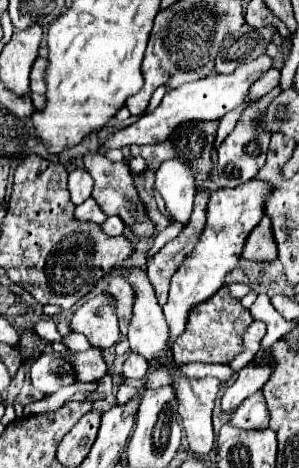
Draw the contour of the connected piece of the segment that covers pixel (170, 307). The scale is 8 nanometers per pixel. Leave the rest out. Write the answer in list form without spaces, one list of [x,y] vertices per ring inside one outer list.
[[[258,179],[238,185],[234,189],[218,189],[212,193],[202,241],[198,243],[198,249],[194,249],[190,255],[184,257],[182,265],[174,273],[168,301],[162,307],[170,329],[170,339],[168,339],[170,345],[184,333],[192,309],[208,301],[224,285],[226,273],[236,267],[242,255],[242,245],[246,243],[246,237],[250,235],[254,225],[258,225],[258,221],[264,217],[266,201],[270,199],[270,195],[272,195],[272,185],[268,181],[258,181]]]

